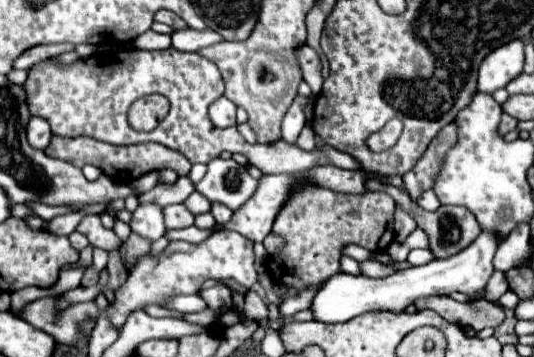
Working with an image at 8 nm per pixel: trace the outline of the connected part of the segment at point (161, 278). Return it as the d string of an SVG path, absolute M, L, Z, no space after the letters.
M215 231L215 235L197 245L185 241L171 241L157 257L147 253L133 263L133 267L127 271L125 283L115 291L115 299L107 305L105 313L115 329L121 331L133 311L147 305L165 307L177 295L199 293L201 285L207 279L233 279L241 287L251 289L251 285L255 285L253 243L249 243L249 239L235 231Z

